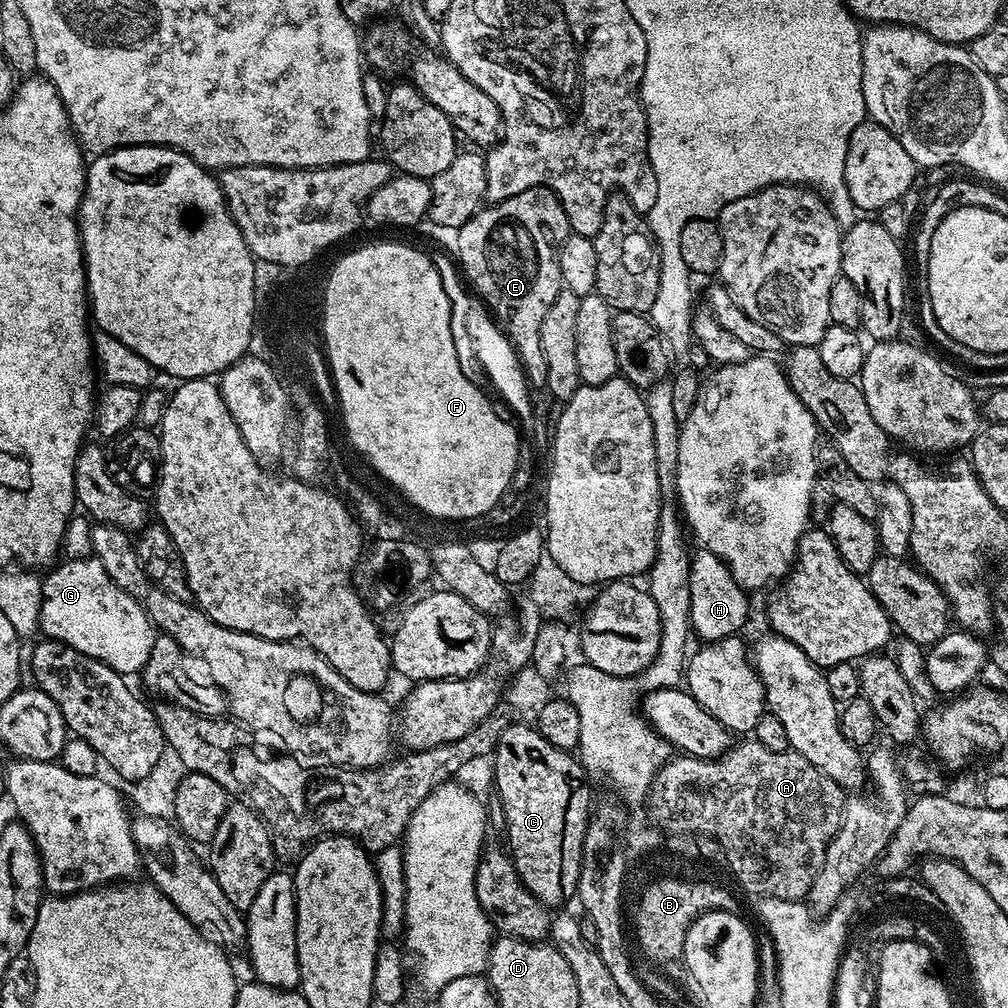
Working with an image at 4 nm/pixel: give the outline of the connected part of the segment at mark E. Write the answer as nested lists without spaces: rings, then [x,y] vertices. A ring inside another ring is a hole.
[[[543,186],[526,190],[501,204],[481,207],[455,233],[459,267],[512,344],[533,389],[546,385],[546,358],[542,358],[538,333],[546,310],[550,310],[562,287],[556,253],[569,234],[564,207]]]

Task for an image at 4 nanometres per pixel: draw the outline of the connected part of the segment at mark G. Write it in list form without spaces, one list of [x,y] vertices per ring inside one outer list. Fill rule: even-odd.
[[[93,556],[70,560],[57,566],[55,565],[50,570],[53,571],[42,580],[41,610],[38,618],[41,633],[47,639],[61,641],[79,653],[86,654],[87,657],[100,660],[120,675],[137,675],[143,671],[158,635],[144,608],[138,603],[131,602],[127,593],[118,587],[103,569],[102,562],[98,562]]]

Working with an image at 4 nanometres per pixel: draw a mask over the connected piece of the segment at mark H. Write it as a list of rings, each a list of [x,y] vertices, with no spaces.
[[[703,546],[697,547],[697,549],[697,552],[695,549],[695,551],[691,553],[689,568],[689,622],[691,624],[691,631],[694,633],[695,639],[700,639],[700,642],[711,642],[713,640],[721,640],[727,636],[735,636],[741,631],[739,628],[748,620],[749,593],[737,580],[735,580],[727,564],[724,563],[724,560],[718,558],[718,554],[714,554]]]

